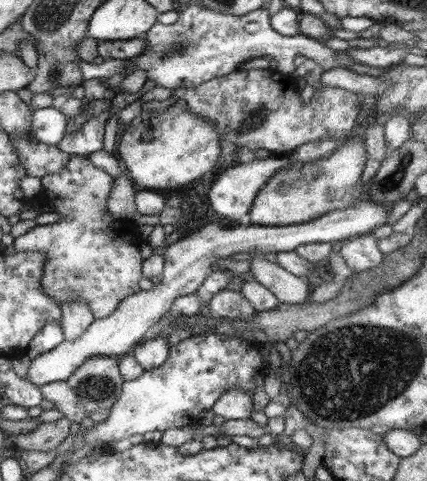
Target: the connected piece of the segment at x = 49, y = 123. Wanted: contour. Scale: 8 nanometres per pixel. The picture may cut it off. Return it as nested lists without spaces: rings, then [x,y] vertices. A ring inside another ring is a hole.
[[[55,107],[35,108],[30,118],[30,134],[38,142],[56,145],[65,135],[65,114]]]

